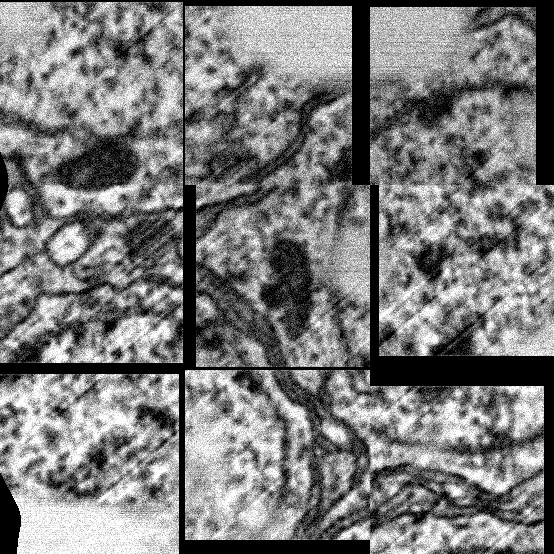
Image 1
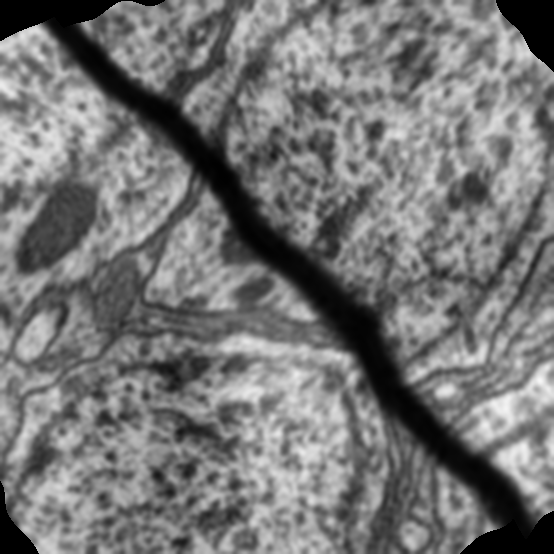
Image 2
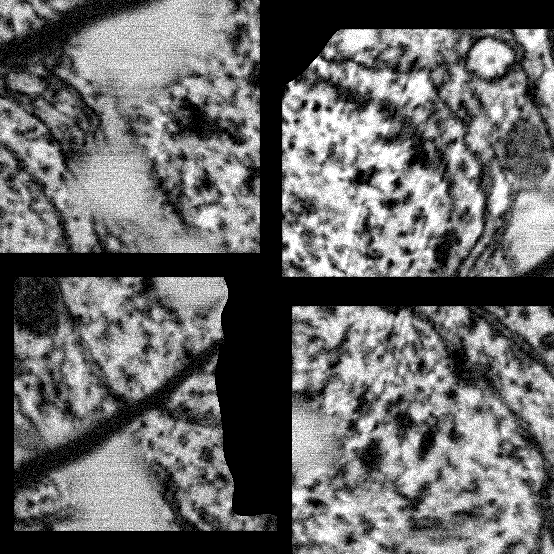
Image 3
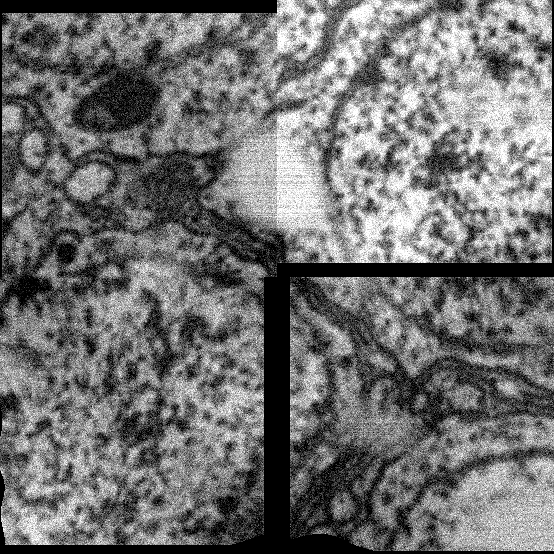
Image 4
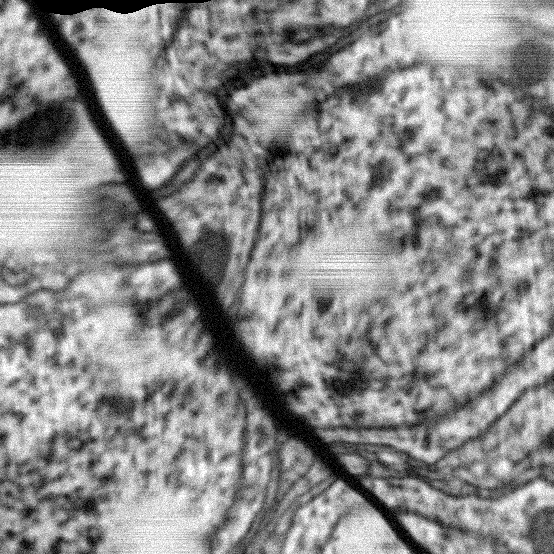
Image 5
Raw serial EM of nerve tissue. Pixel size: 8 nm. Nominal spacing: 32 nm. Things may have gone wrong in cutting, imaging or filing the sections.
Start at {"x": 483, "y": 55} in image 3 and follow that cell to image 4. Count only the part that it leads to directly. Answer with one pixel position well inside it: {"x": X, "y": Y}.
{"x": 89, "y": 182}

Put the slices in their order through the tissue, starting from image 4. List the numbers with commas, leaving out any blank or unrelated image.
4, 2, 5, 1, 3

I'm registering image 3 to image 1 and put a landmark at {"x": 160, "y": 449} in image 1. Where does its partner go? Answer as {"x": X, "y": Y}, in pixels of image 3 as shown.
{"x": 345, "y": 263}

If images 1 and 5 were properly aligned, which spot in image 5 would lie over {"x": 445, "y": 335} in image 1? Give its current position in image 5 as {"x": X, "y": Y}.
{"x": 338, "y": 369}

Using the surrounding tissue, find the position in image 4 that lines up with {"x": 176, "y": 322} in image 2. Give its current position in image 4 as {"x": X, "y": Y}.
{"x": 222, "y": 232}

